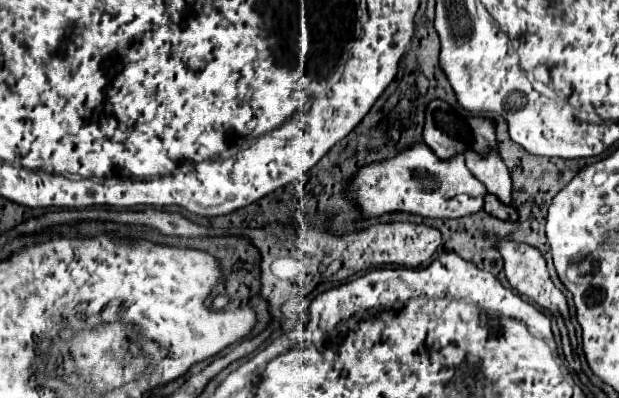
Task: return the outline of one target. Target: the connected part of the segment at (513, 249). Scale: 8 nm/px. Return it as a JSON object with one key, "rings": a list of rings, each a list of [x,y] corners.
{"rings":[[[492,238],[492,240],[498,242],[500,254],[504,254],[504,272],[506,272],[506,278],[508,278],[510,286],[512,286],[514,290],[518,290],[520,294],[526,294],[528,298],[532,298],[532,300],[534,300],[536,304],[540,304],[542,308],[550,310],[550,312],[556,316],[558,326],[560,326],[562,330],[566,330],[566,322],[564,322],[564,314],[568,314],[566,298],[564,298],[564,294],[552,284],[542,254],[540,254],[536,248],[528,246],[528,244],[516,244],[516,242],[510,242],[510,240],[500,240],[500,238]]]}

